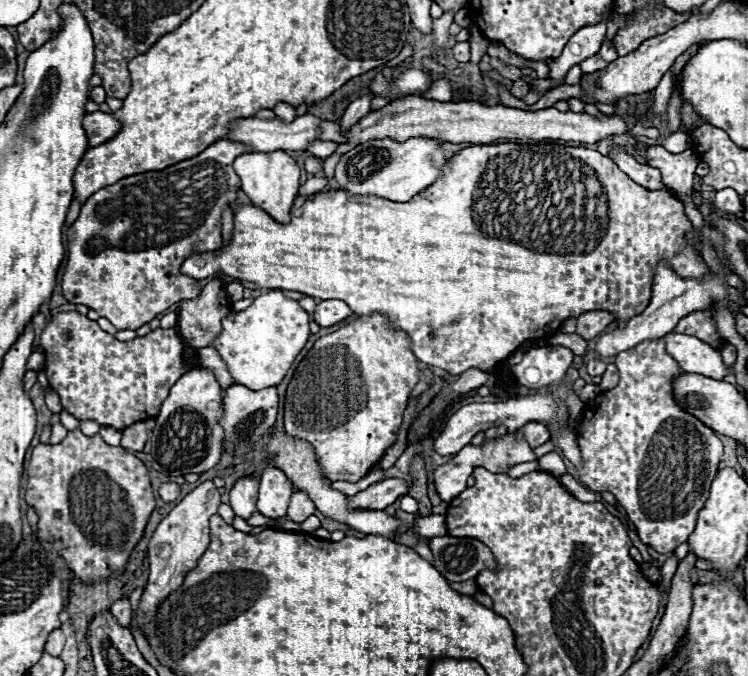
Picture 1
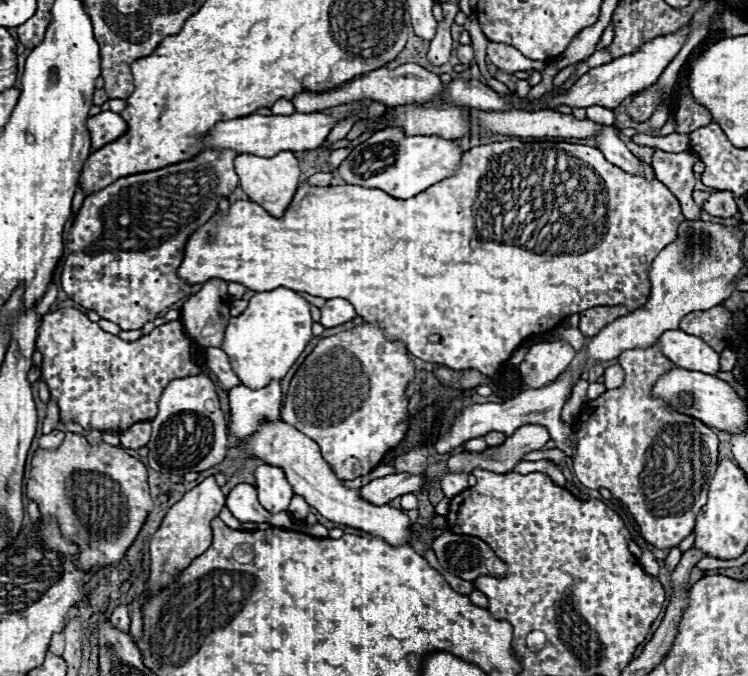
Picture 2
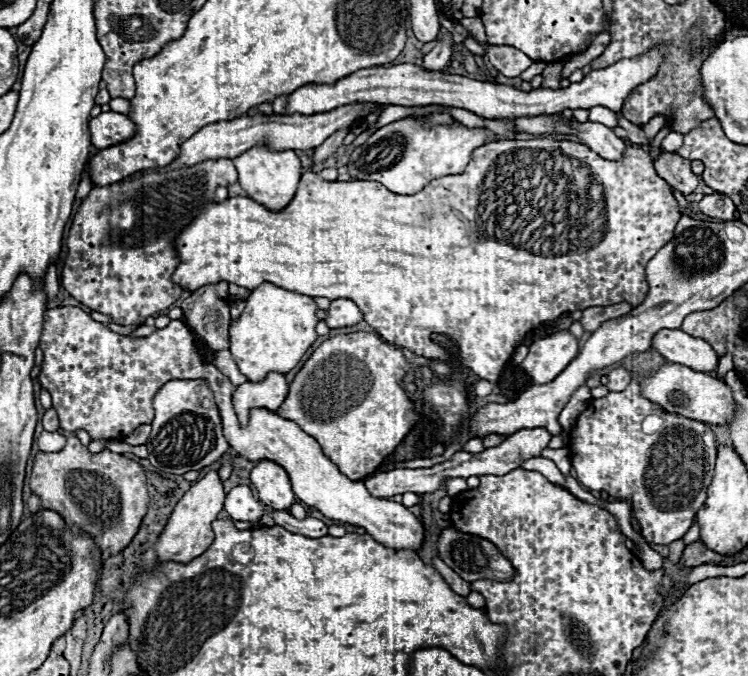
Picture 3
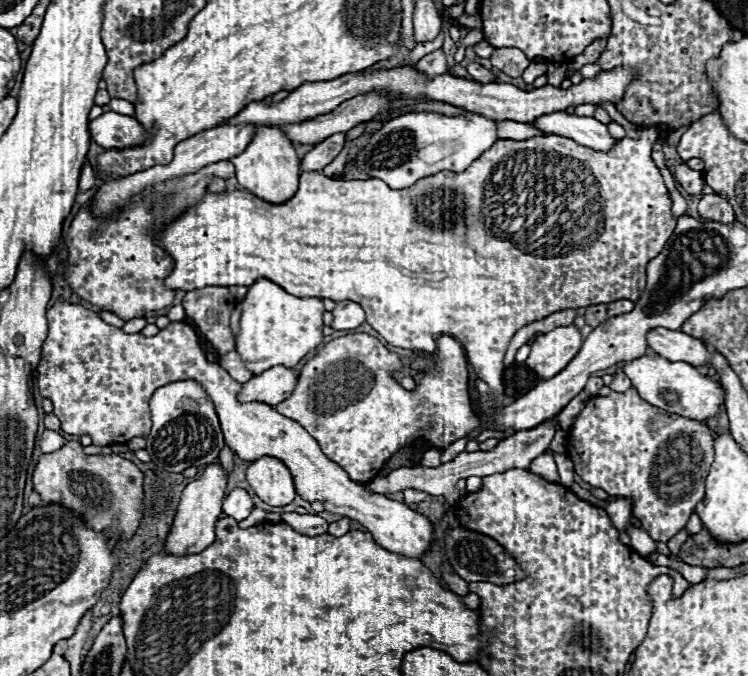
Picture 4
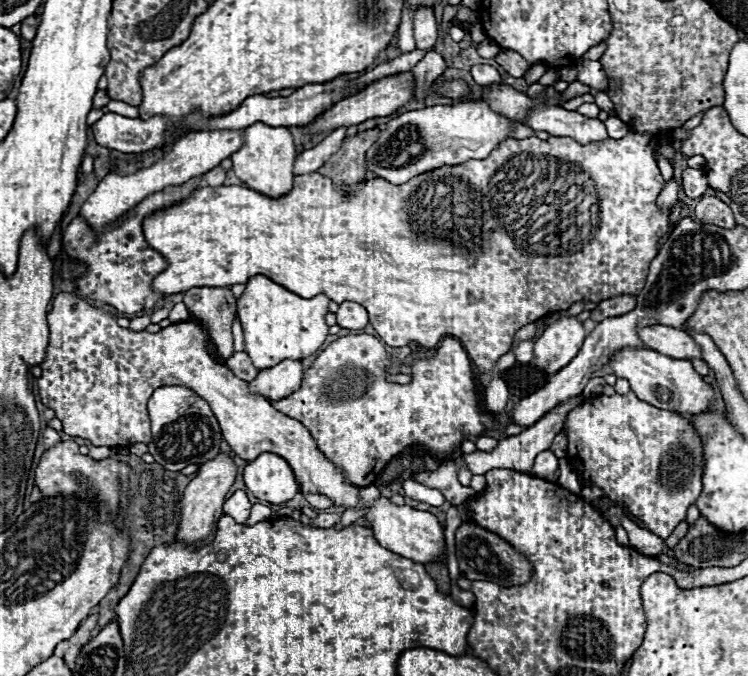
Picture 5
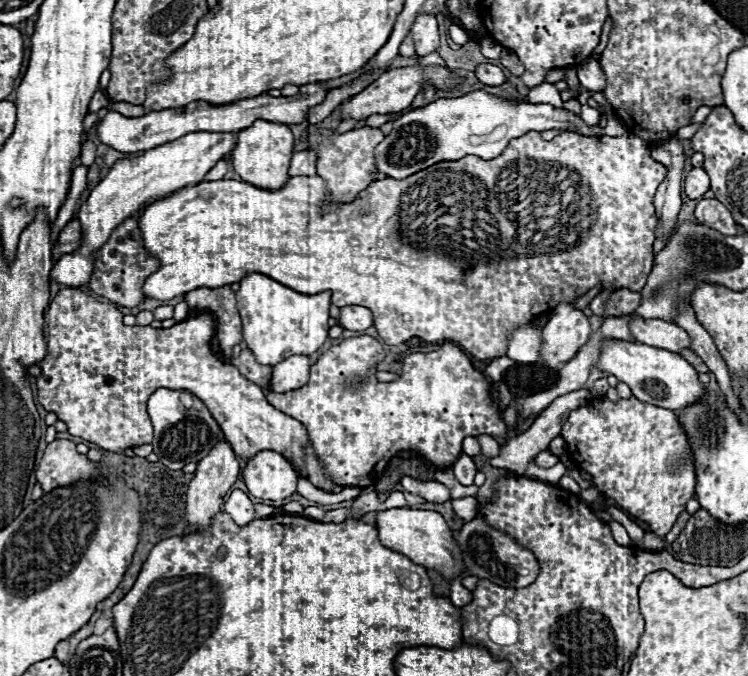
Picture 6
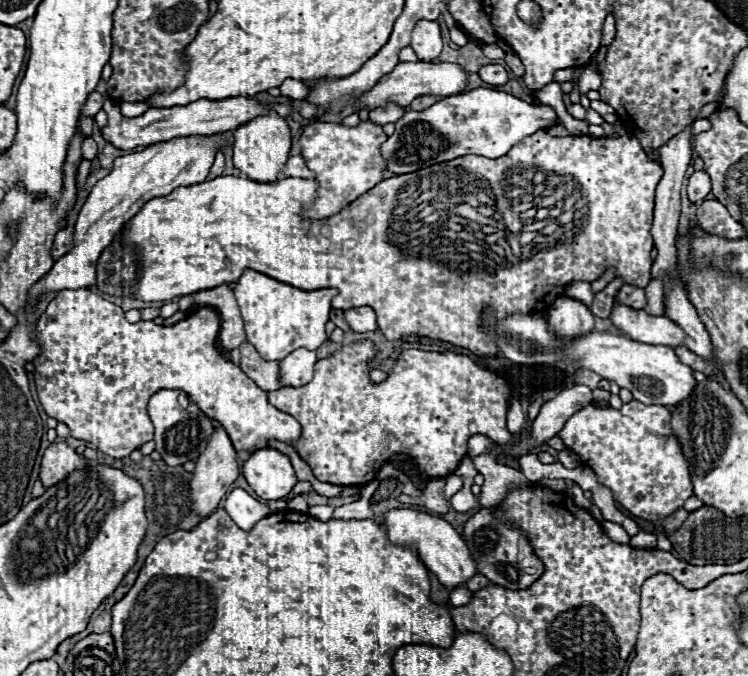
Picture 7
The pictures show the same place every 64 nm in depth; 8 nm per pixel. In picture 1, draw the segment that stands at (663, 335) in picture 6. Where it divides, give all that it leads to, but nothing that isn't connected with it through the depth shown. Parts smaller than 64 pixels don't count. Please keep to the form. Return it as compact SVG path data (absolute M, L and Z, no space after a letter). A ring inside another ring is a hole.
M670 332L664 336L664 340L666 352L680 364L684 372L702 374L716 380L722 380L726 374L732 372L732 368L724 366L720 352L708 346L706 342L698 340L696 336Z

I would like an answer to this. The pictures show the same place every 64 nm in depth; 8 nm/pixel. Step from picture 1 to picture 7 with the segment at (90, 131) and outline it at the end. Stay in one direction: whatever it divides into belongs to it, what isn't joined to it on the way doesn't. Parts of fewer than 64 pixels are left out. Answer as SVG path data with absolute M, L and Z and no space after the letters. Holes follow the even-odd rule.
M101 79L96 87L96 91L106 97L104 102L104 110L108 114L108 126L102 130L104 138L108 142L112 142L116 148L122 150L132 150L136 146L152 146L158 142L168 142L174 138L182 138L182 136L214 136L214 134L222 134L228 130L236 130L238 126L246 124L248 120L252 120L254 116L264 114L264 108L274 108L280 116L288 116L298 112L294 106L288 104L260 104L256 100L248 100L248 98L228 98L228 100L206 100L200 98L192 104L186 106L172 106L172 108L148 108L140 118L124 118L120 114L120 106L118 102L107 98L106 82Z

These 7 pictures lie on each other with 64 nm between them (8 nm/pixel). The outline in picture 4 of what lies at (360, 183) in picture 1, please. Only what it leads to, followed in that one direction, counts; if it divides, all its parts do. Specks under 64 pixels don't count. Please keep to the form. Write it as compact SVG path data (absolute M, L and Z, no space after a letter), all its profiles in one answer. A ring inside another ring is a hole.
M462 110L458 116L446 116L436 112L410 112L386 122L372 134L370 142L358 152L356 168L370 178L384 180L390 188L408 188L418 178L434 176L442 170L462 172L484 154L498 138L496 120L480 116L470 110Z

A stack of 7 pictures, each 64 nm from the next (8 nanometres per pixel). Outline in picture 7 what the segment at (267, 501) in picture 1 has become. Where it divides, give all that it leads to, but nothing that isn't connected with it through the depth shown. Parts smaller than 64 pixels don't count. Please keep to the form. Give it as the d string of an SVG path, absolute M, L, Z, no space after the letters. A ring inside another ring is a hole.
M272 448L252 452L242 466L242 474L262 500L280 500L298 482L290 458Z

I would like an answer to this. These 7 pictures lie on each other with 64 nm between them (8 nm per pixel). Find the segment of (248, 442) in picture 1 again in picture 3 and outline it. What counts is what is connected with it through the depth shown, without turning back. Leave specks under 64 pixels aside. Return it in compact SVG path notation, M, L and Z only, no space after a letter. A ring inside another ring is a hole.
M270 372L260 382L244 382L238 386L238 390L232 396L234 408L238 412L240 422L244 424L248 418L248 410L256 406L264 406L268 410L278 410L278 406L288 396L288 382L286 374L282 372Z

